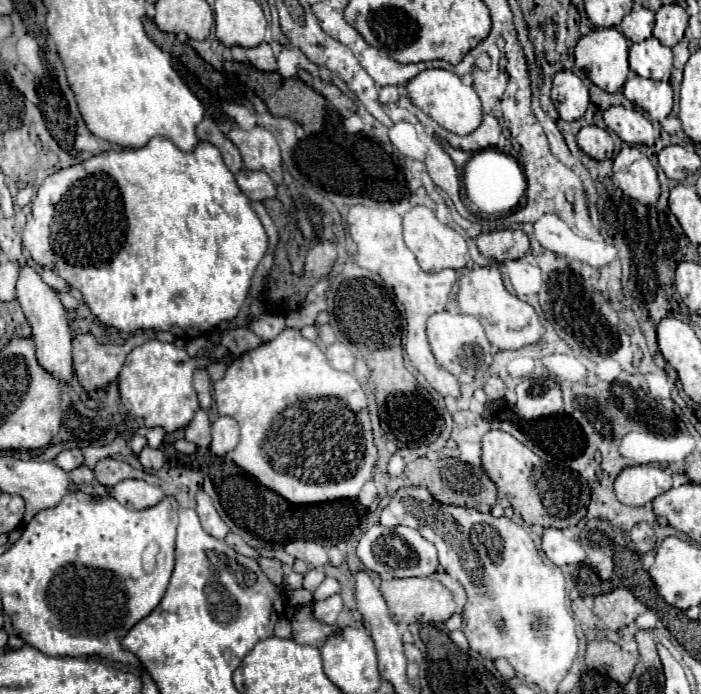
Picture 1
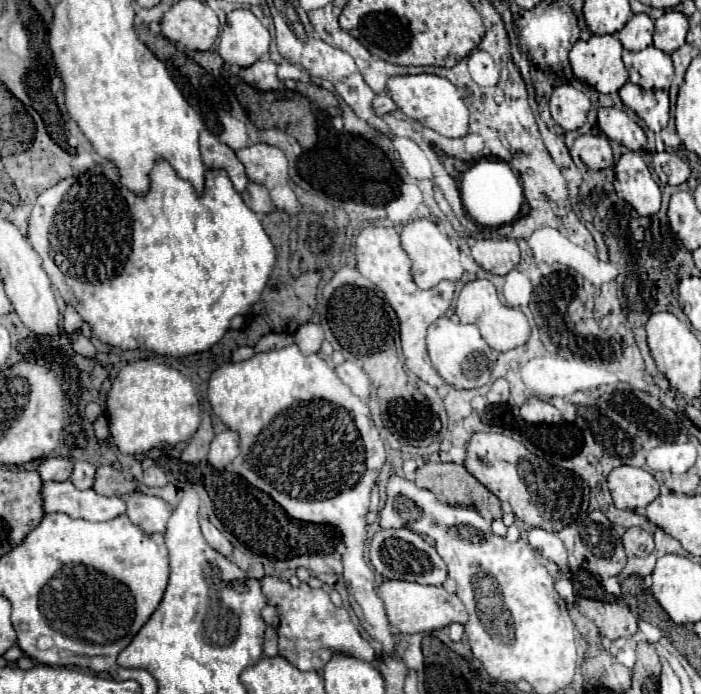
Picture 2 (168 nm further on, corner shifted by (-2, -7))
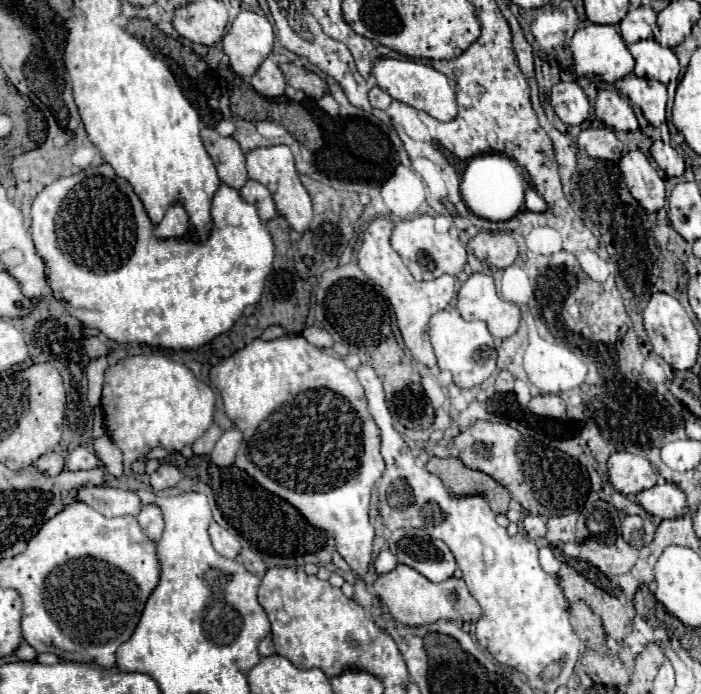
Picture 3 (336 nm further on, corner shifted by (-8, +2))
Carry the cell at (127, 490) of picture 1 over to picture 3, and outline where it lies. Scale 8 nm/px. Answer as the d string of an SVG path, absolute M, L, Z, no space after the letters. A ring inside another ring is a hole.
M144 504L142 512L138 514L138 522L140 522L144 534L148 534L148 538L152 538L152 542L160 540L162 530L164 530L164 516L158 506Z

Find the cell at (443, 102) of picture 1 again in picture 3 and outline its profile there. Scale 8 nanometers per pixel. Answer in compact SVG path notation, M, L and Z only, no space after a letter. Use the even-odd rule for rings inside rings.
M380 58L372 66L372 76L376 78L378 86L384 92L388 92L392 98L434 116L436 120L448 122L448 120L452 120L456 116L456 96L454 96L452 82L442 72L438 72L438 70L430 68L430 66L424 66L422 62Z

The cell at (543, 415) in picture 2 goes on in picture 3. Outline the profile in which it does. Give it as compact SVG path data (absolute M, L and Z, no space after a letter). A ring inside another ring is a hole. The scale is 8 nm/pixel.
M540 394L534 396L528 404L530 412L534 412L536 416L544 416L544 418L556 418L556 420L564 420L566 416L566 402L560 396L554 394Z

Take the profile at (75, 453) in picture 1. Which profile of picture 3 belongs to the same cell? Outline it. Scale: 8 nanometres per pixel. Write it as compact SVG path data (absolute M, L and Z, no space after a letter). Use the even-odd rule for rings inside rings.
M46 452L44 456L40 456L36 460L36 470L40 470L42 474L48 474L48 476L56 476L64 470L64 456L60 452Z

